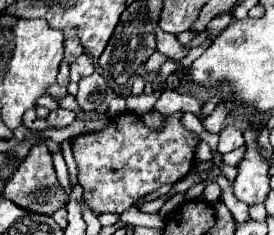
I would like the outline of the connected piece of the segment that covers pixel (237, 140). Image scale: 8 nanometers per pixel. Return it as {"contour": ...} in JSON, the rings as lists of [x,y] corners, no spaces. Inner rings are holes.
{"contour":[[[227,125],[221,133],[219,133],[219,145],[217,145],[217,151],[221,155],[237,149],[237,147],[243,147],[243,135],[241,131],[235,127],[235,125]]]}

